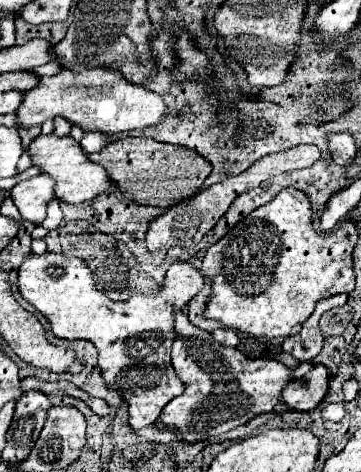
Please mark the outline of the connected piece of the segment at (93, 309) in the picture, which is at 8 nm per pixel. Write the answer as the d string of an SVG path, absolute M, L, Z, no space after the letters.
M46 253L44 257L30 255L18 271L18 289L20 295L34 305L52 327L52 333L56 337L66 335L68 339L86 339L92 341L98 349L98 367L102 371L102 379L108 389L122 395L122 399L128 403L130 411L130 427L142 429L150 423L156 423L162 409L168 405L170 399L182 393L184 385L180 377L174 373L174 367L170 365L170 339L174 339L174 323L172 323L172 309L182 309L204 285L202 273L192 263L174 263L164 277L164 283L160 285L158 293L136 293L128 301L110 301L100 289L96 289L92 281L92 273L88 265L78 257L66 257L56 253Z

